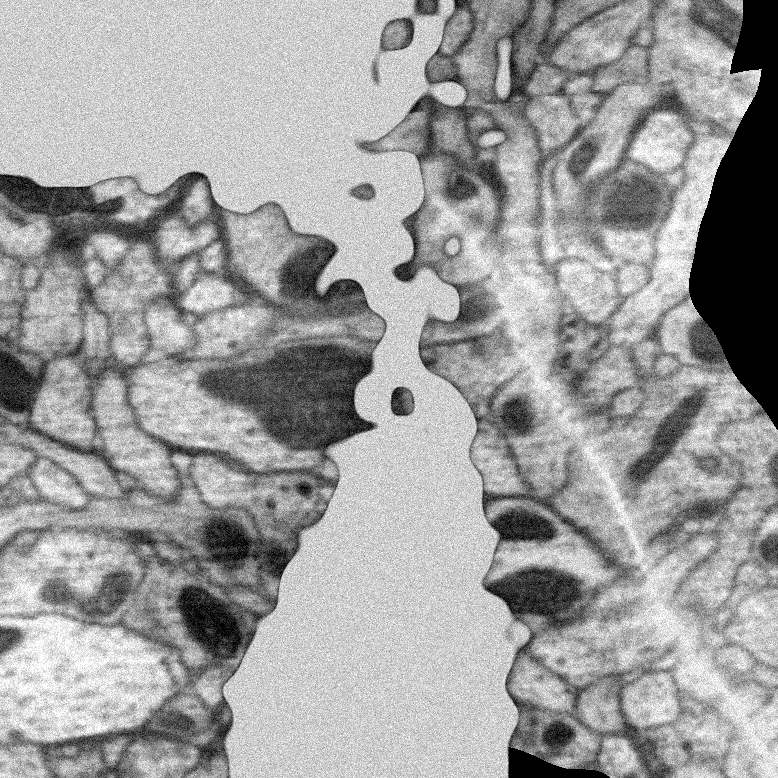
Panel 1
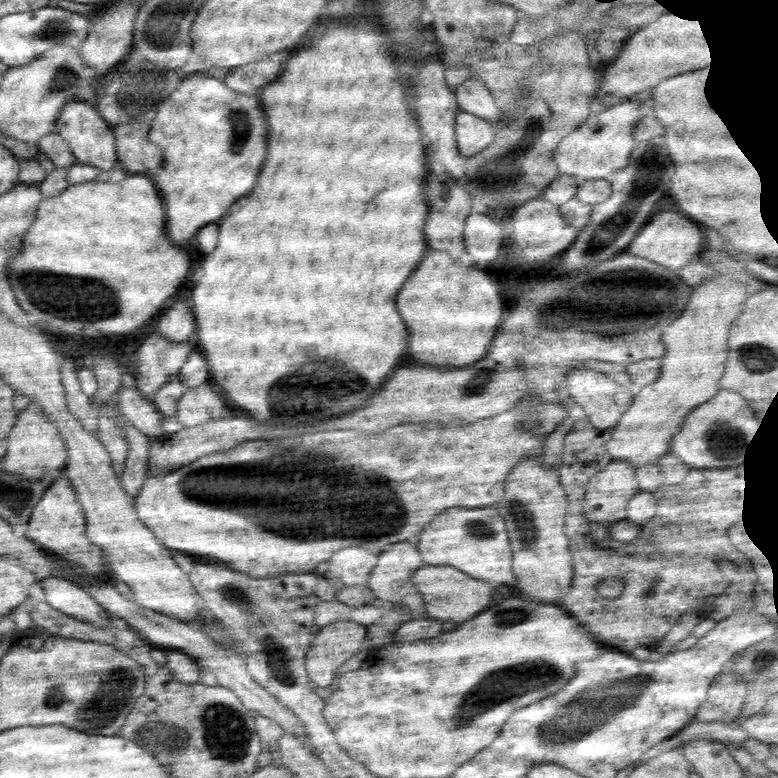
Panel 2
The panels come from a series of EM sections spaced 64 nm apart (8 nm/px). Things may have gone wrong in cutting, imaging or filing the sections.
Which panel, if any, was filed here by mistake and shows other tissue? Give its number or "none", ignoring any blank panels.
none

